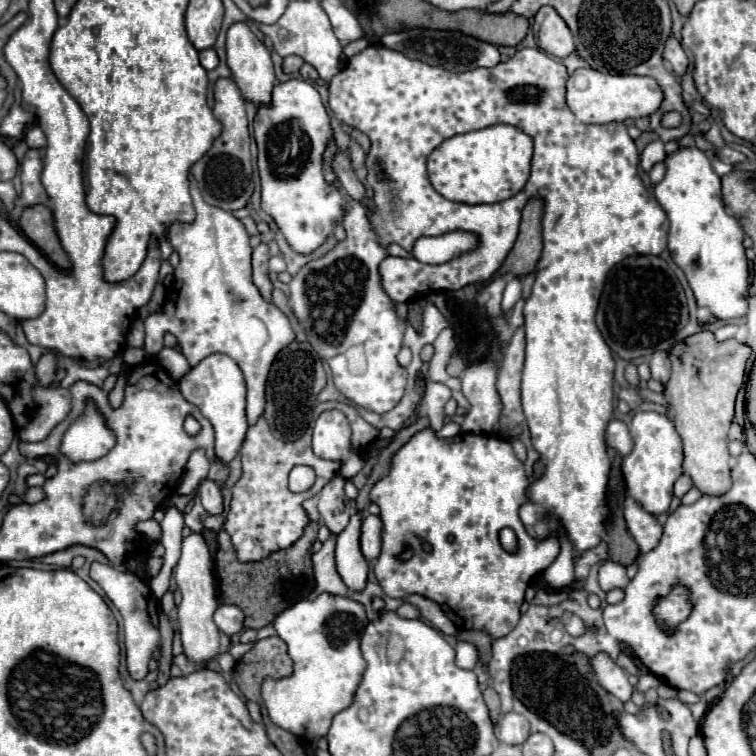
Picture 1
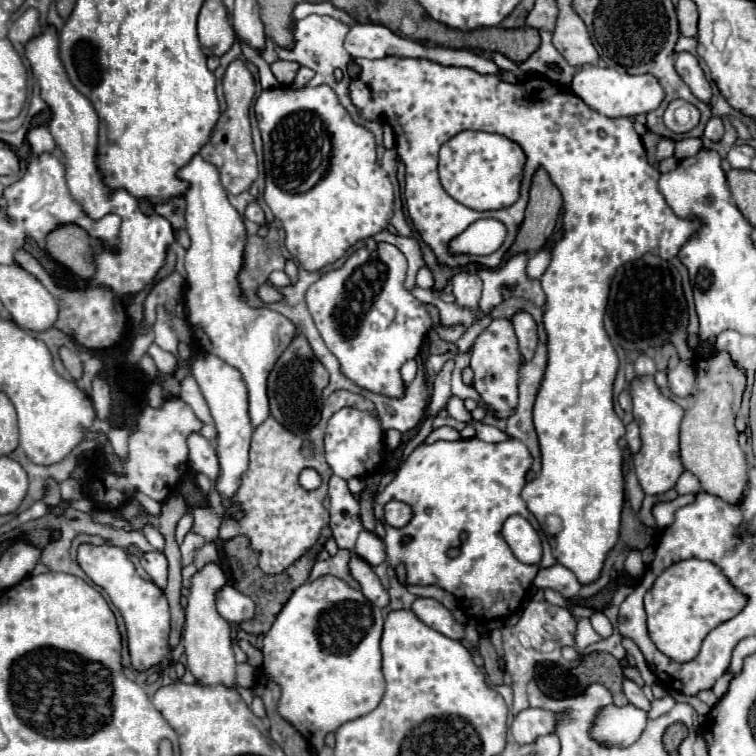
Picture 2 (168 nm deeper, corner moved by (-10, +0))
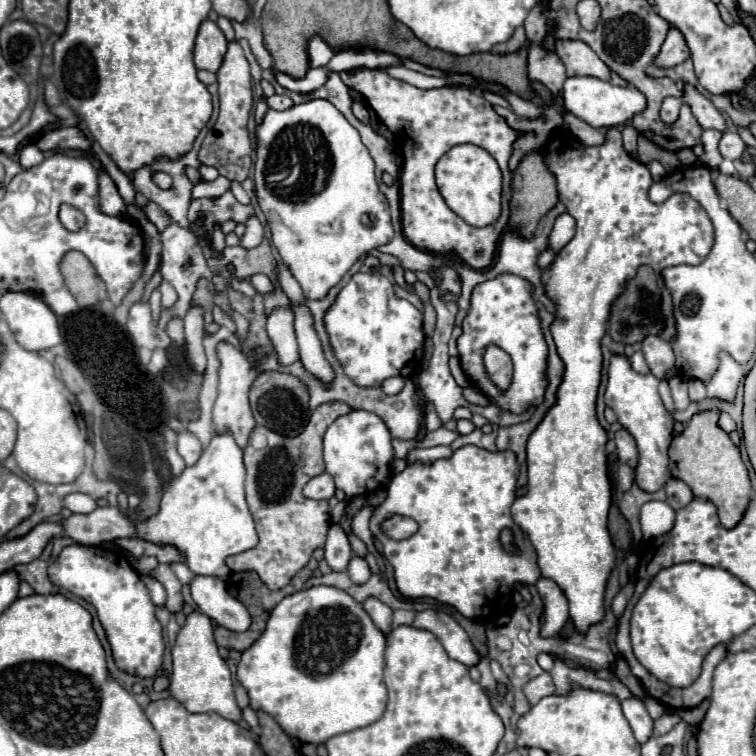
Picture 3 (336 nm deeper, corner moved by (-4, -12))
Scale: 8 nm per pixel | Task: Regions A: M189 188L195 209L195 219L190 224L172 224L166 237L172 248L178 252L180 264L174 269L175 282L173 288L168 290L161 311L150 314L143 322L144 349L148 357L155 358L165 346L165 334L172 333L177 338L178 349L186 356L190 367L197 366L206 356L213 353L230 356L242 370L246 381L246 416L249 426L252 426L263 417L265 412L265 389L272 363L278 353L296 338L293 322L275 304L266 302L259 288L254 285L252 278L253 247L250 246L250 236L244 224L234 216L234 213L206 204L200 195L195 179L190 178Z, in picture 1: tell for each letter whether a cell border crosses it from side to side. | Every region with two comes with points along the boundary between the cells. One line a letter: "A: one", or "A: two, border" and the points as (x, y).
A: one

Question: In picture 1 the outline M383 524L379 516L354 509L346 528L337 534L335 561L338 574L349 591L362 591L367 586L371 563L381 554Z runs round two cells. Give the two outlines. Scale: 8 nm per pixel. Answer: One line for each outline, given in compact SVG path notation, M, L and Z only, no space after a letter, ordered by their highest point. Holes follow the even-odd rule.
M354 509L346 528L337 534L335 561L338 574L349 591L362 591L367 586L371 562L367 561L360 549L360 533L365 511Z
M366 514L362 521L360 549L367 561L374 563L381 554L383 524L379 516Z

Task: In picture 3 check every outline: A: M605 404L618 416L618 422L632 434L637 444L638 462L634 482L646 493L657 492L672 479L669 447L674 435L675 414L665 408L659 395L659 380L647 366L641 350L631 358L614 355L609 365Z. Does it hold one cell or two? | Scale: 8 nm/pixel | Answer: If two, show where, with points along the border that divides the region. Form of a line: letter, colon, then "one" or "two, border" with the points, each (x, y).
A: two, border (629, 358), (630, 366), (633, 369), (642, 374), (649, 373)

